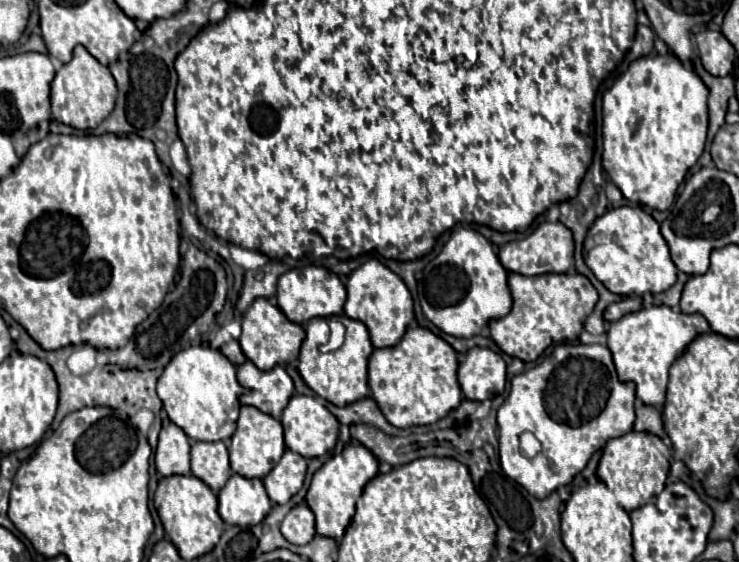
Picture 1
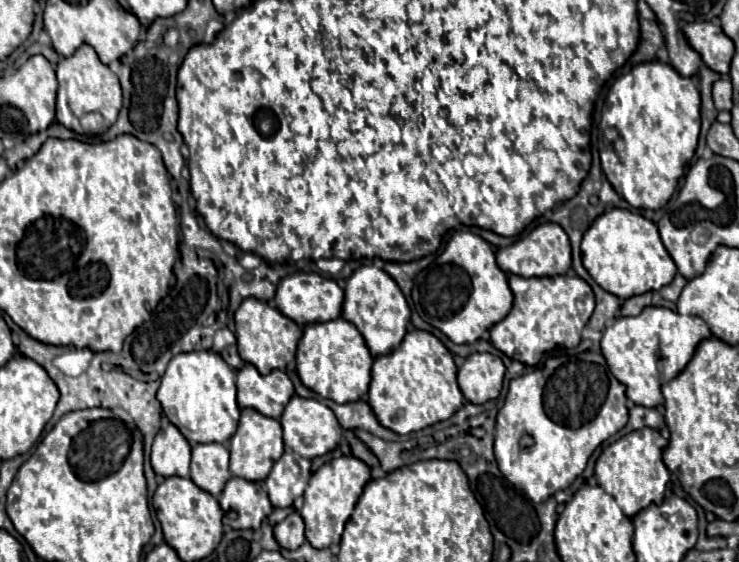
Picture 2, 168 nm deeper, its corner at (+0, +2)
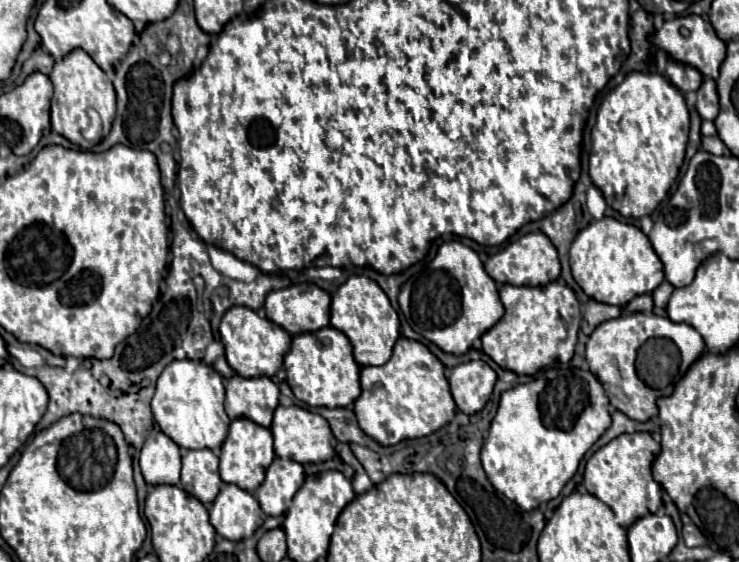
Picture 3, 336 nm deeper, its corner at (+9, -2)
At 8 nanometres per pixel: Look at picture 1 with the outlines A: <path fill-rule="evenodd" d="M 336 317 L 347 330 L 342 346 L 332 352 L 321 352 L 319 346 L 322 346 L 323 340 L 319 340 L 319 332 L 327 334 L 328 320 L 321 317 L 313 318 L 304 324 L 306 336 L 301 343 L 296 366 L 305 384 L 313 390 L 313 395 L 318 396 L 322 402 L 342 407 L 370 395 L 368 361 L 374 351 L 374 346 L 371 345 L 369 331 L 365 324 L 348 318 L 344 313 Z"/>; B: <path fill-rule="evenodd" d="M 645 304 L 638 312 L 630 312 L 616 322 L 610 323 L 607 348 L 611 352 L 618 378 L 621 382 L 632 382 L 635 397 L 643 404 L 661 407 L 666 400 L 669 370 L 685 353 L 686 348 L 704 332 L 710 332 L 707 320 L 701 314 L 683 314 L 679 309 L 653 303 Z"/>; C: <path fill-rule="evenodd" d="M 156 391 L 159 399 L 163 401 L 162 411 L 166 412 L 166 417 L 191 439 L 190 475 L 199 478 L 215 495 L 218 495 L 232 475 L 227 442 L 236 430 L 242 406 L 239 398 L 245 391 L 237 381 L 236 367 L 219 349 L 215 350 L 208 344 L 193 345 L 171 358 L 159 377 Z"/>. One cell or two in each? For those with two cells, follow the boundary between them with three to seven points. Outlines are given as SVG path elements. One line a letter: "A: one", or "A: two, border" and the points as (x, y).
A: one
B: one
C: two, border (191, 442), (194, 440), (223, 440), (226, 442)

